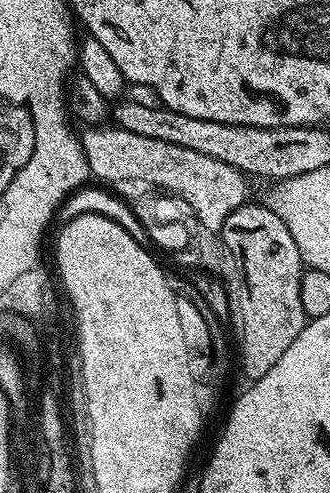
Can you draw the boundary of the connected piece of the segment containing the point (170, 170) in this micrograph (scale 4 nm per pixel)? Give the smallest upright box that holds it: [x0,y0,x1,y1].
[80,125,248,232]

